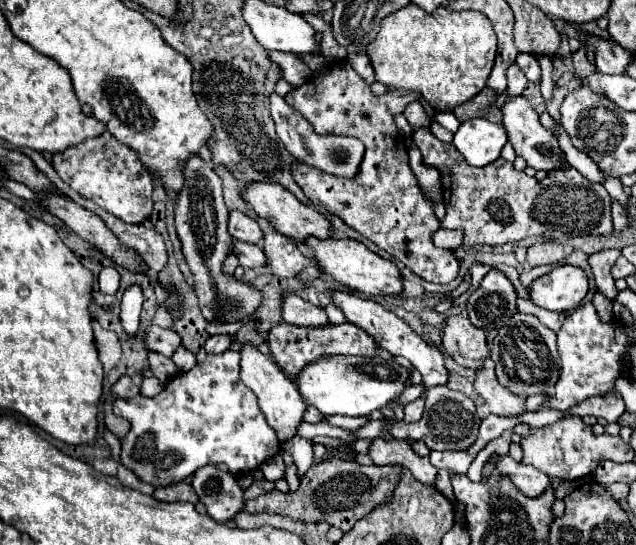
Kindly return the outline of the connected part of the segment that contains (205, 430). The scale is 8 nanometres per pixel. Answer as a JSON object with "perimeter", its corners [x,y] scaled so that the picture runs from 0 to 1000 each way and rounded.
{"perimeter":[[[357,642],[344,653],[325,653],[319,668],[310,668],[303,679],[278,686],[253,723],[231,730],[184,730],[181,763],[203,771],[206,785],[190,804],[190,851],[206,862],[219,881],[253,895],[275,884],[288,884],[310,859],[322,851],[354,851],[366,870],[385,870],[404,862],[420,840],[432,837],[442,826],[436,796],[420,778],[414,756],[407,752],[401,723],[376,694],[376,646]]]}

